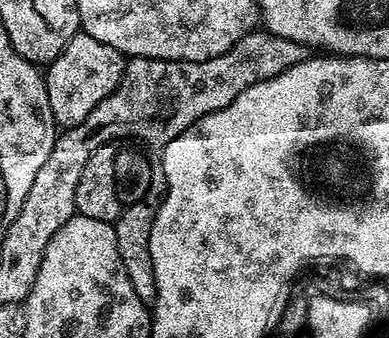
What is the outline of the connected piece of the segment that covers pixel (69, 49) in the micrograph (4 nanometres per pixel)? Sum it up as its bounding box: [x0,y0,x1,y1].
[46,32,125,128]

